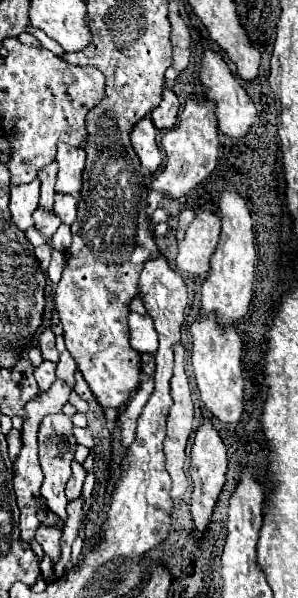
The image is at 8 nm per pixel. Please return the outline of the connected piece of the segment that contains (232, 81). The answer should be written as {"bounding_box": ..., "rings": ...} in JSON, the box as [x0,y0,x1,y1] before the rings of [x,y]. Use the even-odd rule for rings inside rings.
{"bounding_box":[200,51,258,137],"rings":[[[206,51],[204,61],[202,61],[202,71],[200,71],[200,81],[208,89],[206,97],[216,103],[216,117],[218,117],[220,133],[224,133],[228,137],[244,137],[244,135],[248,135],[254,121],[258,119],[256,107],[254,107],[252,99],[248,97],[248,93],[244,91],[244,87],[236,81],[236,77],[230,73],[230,69],[226,67],[226,63],[222,61],[222,57],[218,53]]]}

